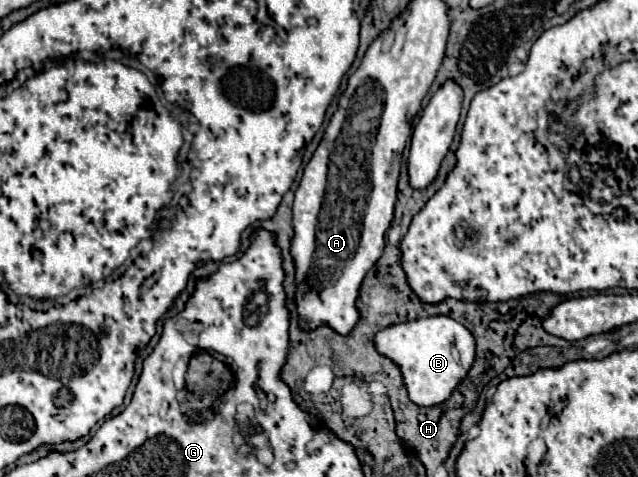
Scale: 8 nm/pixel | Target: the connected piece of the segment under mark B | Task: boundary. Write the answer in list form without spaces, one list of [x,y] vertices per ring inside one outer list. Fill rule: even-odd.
[[[427,316],[387,326],[375,334],[373,342],[379,354],[391,358],[401,368],[409,398],[417,406],[445,402],[465,378],[475,358],[475,340],[471,332],[449,316]]]

